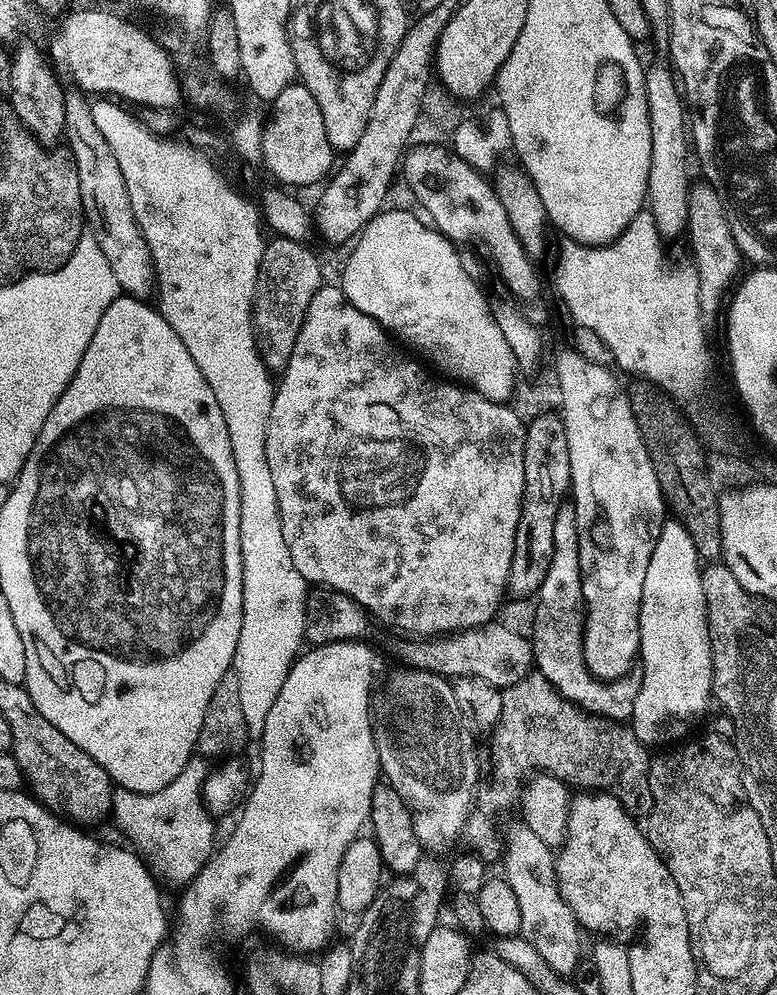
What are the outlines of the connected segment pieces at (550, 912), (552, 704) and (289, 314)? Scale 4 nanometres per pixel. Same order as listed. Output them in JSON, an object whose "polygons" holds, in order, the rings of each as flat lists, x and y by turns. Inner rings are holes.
{"polygons":[[[517,826,508,836,508,844,506,840,503,856,503,879,507,880,510,890,514,890,514,898,518,898,519,935,538,950,538,954,545,959,550,970,560,977,571,977,582,959,582,929,560,893,556,881,556,856,553,849,548,848,546,842,542,842,542,838,537,838,534,830]],[[535,670,528,673,522,682,502,691,502,714,498,718,496,727,490,733,492,739,492,777,488,785,479,789,474,801,472,815,468,818,468,827,464,829,463,839,469,840,471,847,481,857,488,858,491,852,499,853,502,848,496,840,484,840,491,824,500,820,503,812,517,807,521,802,522,789,529,779,531,768,538,768,541,773,558,778,572,790,591,790,593,793,608,792,633,814,647,813,652,807,650,794,650,778,648,777,649,749,634,734,634,730,619,720,607,720,604,716,593,716,591,712,584,712,576,704,572,704,540,672]],[[285,236,269,239,264,246,264,257,258,270,256,289,252,299,252,328,256,331,256,349,265,366,273,373,283,373,290,362,290,354,294,354,294,342,298,342,298,330,306,318,306,310,310,310,310,298,322,287,320,280,320,260,311,252,308,244,299,244]]]}

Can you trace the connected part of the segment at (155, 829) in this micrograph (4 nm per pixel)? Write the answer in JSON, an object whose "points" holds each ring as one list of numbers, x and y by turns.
{"points":[[193,758,182,766,182,774,170,782,170,786,162,786,162,790,153,792,135,792,119,786,112,789,112,810,111,815,116,816,120,823,120,828,128,836,133,836,136,840,141,840,144,844,149,844,156,851,156,856,160,859,160,864,164,867,164,872,179,886,187,886,197,874,206,867,208,859,214,854,217,847,216,824,210,815,206,803,206,785,210,764,207,759]]}

